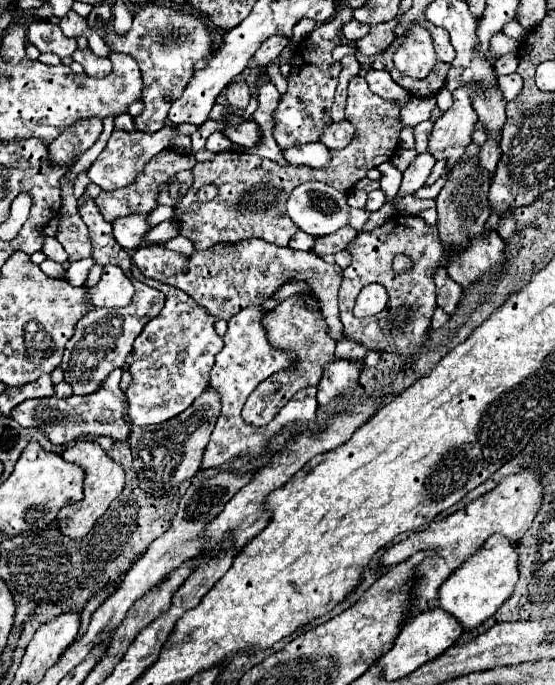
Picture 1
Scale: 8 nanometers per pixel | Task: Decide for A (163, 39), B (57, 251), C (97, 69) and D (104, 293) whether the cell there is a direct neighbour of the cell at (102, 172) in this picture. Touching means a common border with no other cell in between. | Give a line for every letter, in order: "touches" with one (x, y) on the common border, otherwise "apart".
A: touches (151, 132)
B: apart
C: apart
D: apart

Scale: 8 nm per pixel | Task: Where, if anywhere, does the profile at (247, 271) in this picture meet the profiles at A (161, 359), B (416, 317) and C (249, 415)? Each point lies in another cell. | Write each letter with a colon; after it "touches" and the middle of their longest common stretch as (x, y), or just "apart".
A: touches (176, 288)
B: touches (338, 303)
C: touches (326, 327)

